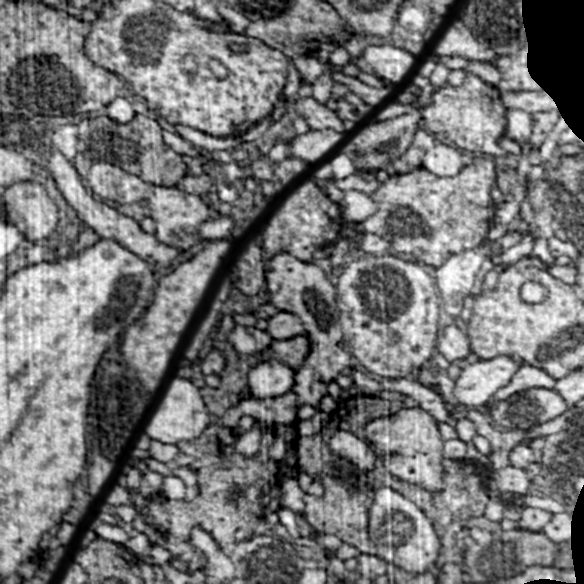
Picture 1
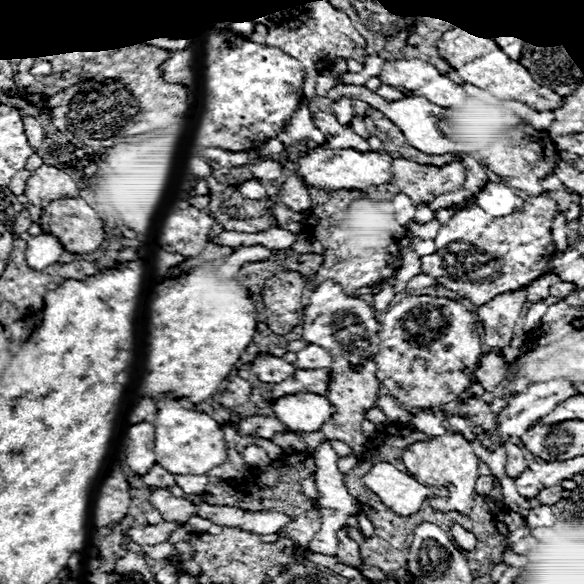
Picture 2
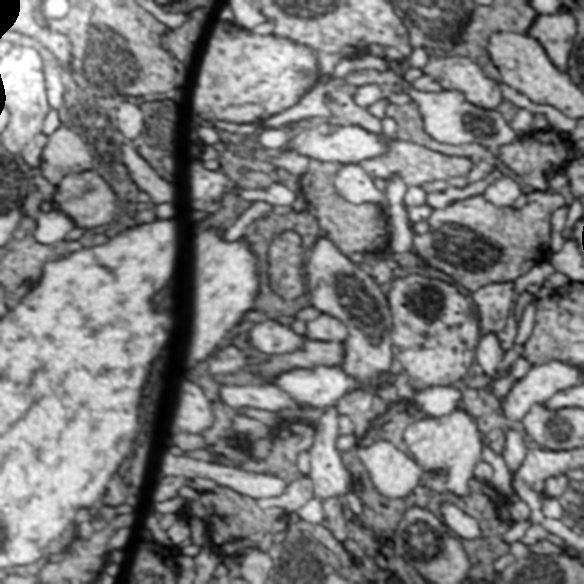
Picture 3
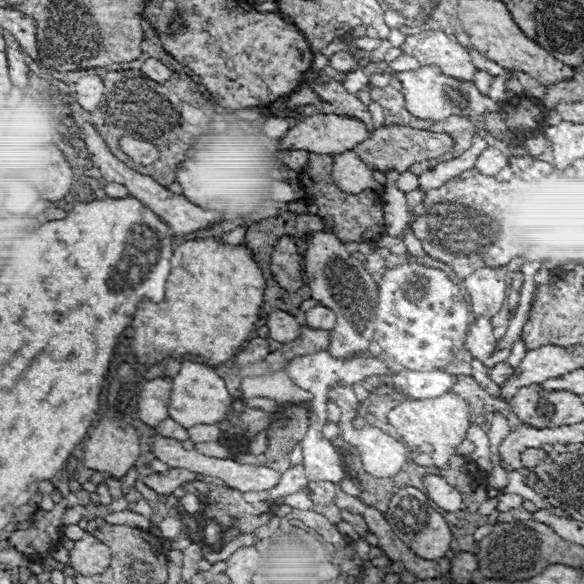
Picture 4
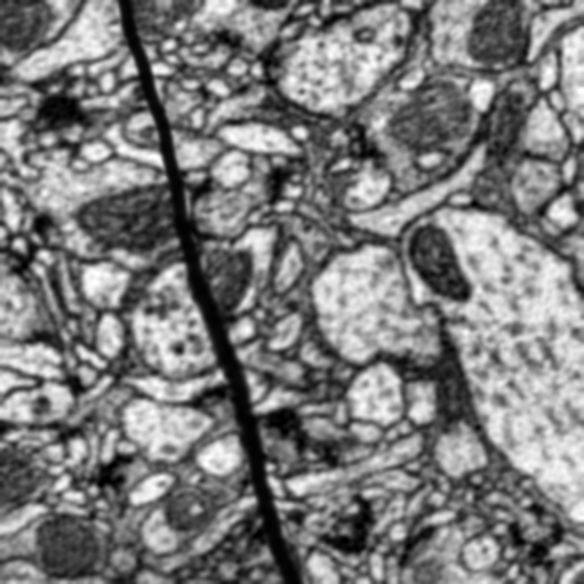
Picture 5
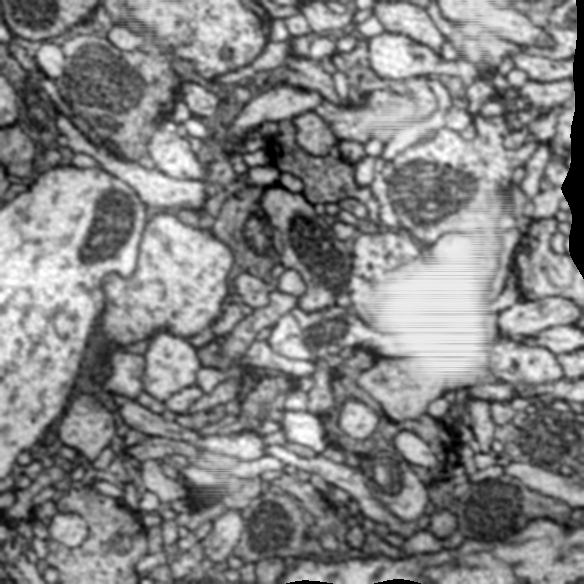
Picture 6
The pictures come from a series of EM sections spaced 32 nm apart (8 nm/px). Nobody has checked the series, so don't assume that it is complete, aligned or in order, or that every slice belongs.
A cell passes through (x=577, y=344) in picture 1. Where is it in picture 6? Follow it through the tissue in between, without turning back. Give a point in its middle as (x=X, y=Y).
(x=543, y=273)

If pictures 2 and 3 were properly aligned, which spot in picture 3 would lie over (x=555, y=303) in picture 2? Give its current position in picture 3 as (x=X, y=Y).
(x=545, y=293)

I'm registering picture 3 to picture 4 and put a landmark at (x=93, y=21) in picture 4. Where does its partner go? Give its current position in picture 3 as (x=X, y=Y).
(x=128, y=46)

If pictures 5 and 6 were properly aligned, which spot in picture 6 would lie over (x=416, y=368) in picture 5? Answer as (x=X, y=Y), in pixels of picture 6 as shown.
(x=130, y=339)

